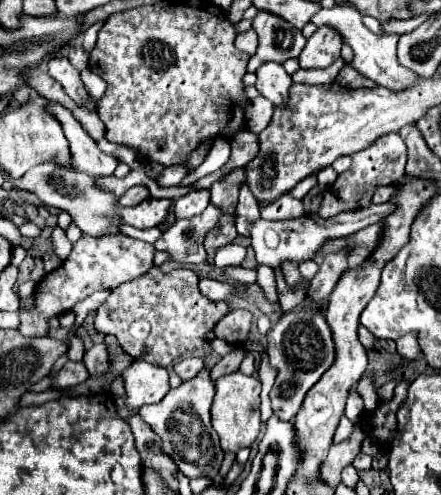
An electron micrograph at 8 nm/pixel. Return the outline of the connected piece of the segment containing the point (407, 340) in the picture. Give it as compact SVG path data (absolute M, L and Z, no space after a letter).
M406 334L398 340L398 354L406 360L416 360L420 356L420 348L416 344L416 336L414 334Z

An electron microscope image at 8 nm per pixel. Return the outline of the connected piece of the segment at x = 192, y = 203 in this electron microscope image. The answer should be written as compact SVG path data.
M206 188L192 190L174 202L174 212L178 218L192 218L204 212L204 208L208 206L208 200L210 200L210 190Z

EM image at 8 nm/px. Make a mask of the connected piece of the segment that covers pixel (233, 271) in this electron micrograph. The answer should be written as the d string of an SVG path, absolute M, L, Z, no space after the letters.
M226 266L226 268L224 268L224 274L226 274L230 280L236 280L236 282L256 282L256 270L252 270L252 268Z

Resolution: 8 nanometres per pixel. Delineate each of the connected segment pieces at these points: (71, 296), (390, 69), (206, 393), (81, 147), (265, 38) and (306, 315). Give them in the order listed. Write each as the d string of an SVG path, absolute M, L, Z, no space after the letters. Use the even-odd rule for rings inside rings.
M124 234L88 238L82 236L74 242L70 256L54 272L48 272L34 292L34 306L20 310L18 332L24 336L46 336L50 330L50 320L70 312L78 302L86 300L96 290L116 288L124 282L146 274L154 266L154 244L134 240Z
M340 2L330 10L322 8L318 14L314 14L312 22L316 26L334 26L344 38L344 44L350 44L354 50L354 70L358 70L362 76L368 76L378 86L384 86L388 90L406 90L408 86L414 86L414 82L420 82L418 74L412 74L412 70L404 70L404 66L398 64L396 48L399 36L378 36L370 32L362 24L362 16L356 6L352 6L350 2Z
M202 370L196 378L182 382L178 388L170 390L162 402L152 406L142 406L138 414L152 430L162 438L164 452L174 458L180 472L188 478L218 478L220 464L224 460L224 452L220 448L218 434L210 424L210 406L214 398L214 386L210 382L210 370ZM190 434L190 436L188 436Z
M50 100L48 102L48 114L56 116L56 120L62 124L62 130L70 142L70 166L76 172L84 172L84 174L92 174L92 176L100 176L100 174L112 174L114 168L118 166L118 160L104 154L96 140L90 138L90 134L84 130L84 126L74 118L74 114Z
M266 10L256 14L252 28L258 34L258 50L248 62L248 72L256 72L264 62L282 64L288 58L298 58L306 44L306 38L296 26L276 14L266 14Z
M302 310L288 312L268 332L268 358L270 366L278 370L276 382L270 390L274 416L280 420L292 420L300 410L306 392L320 380L320 376L334 362L334 344L330 342L330 328L320 312Z

